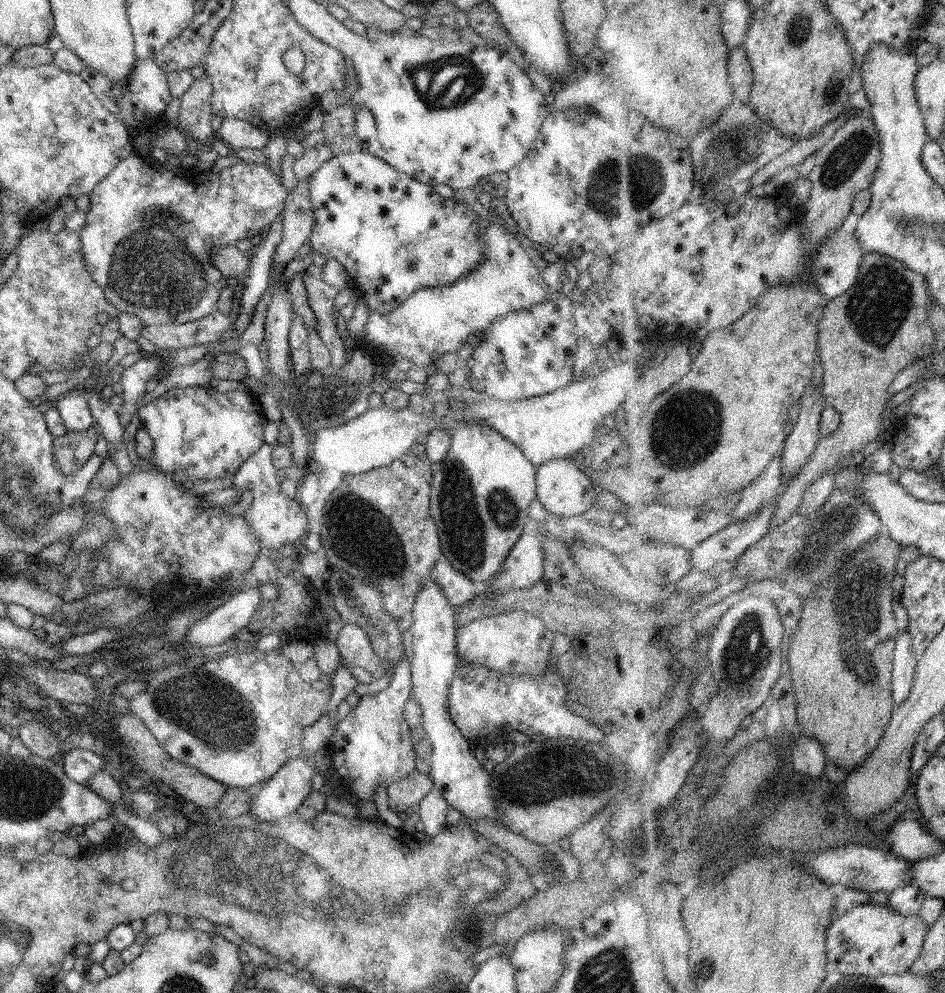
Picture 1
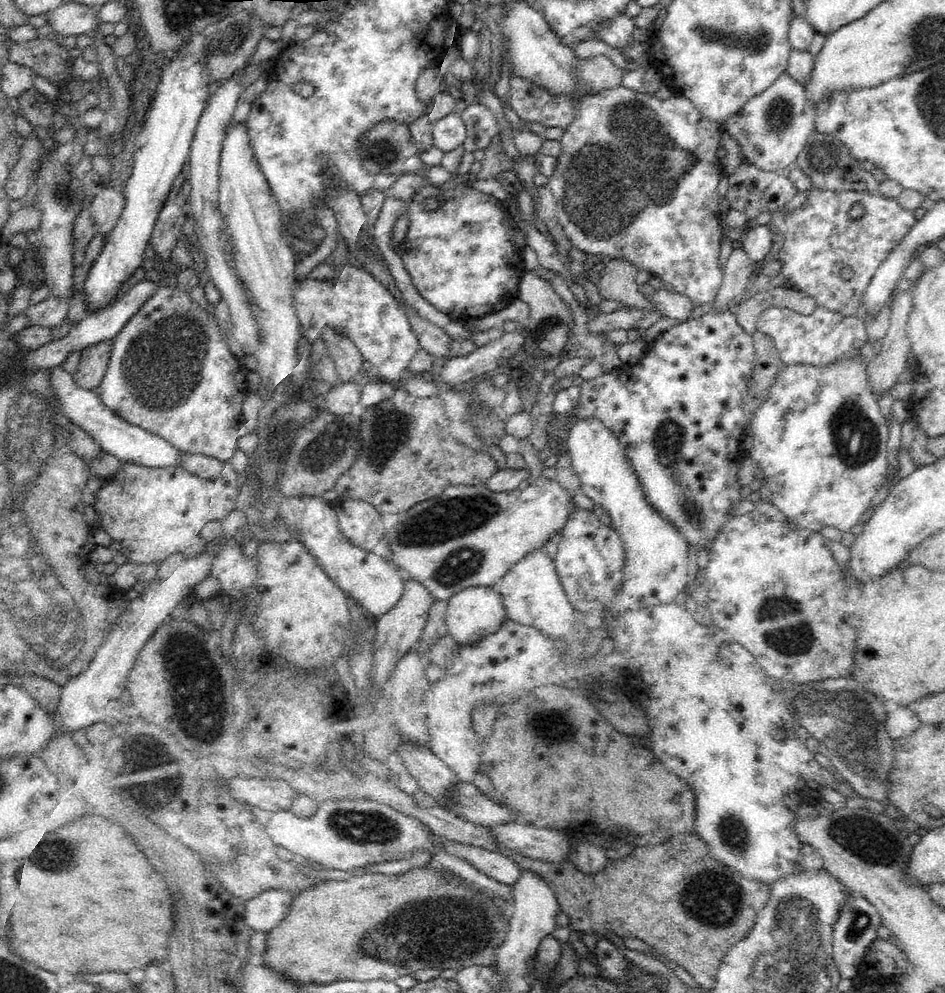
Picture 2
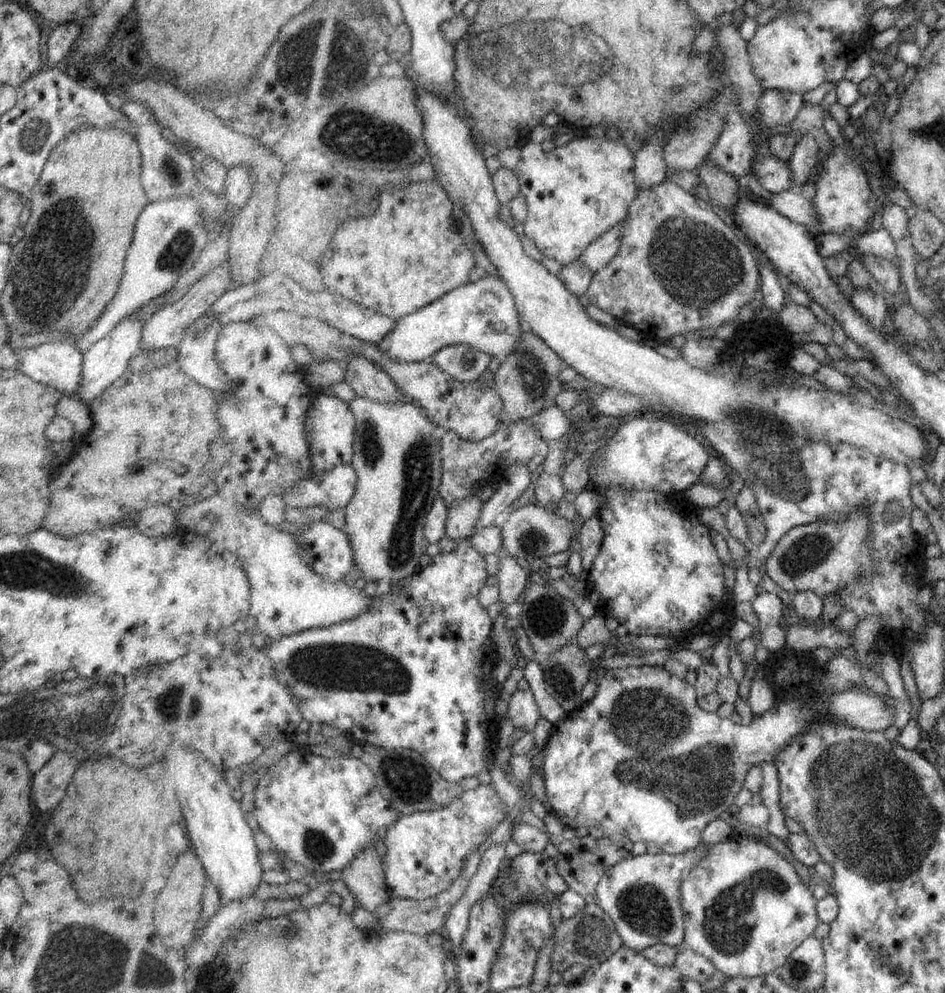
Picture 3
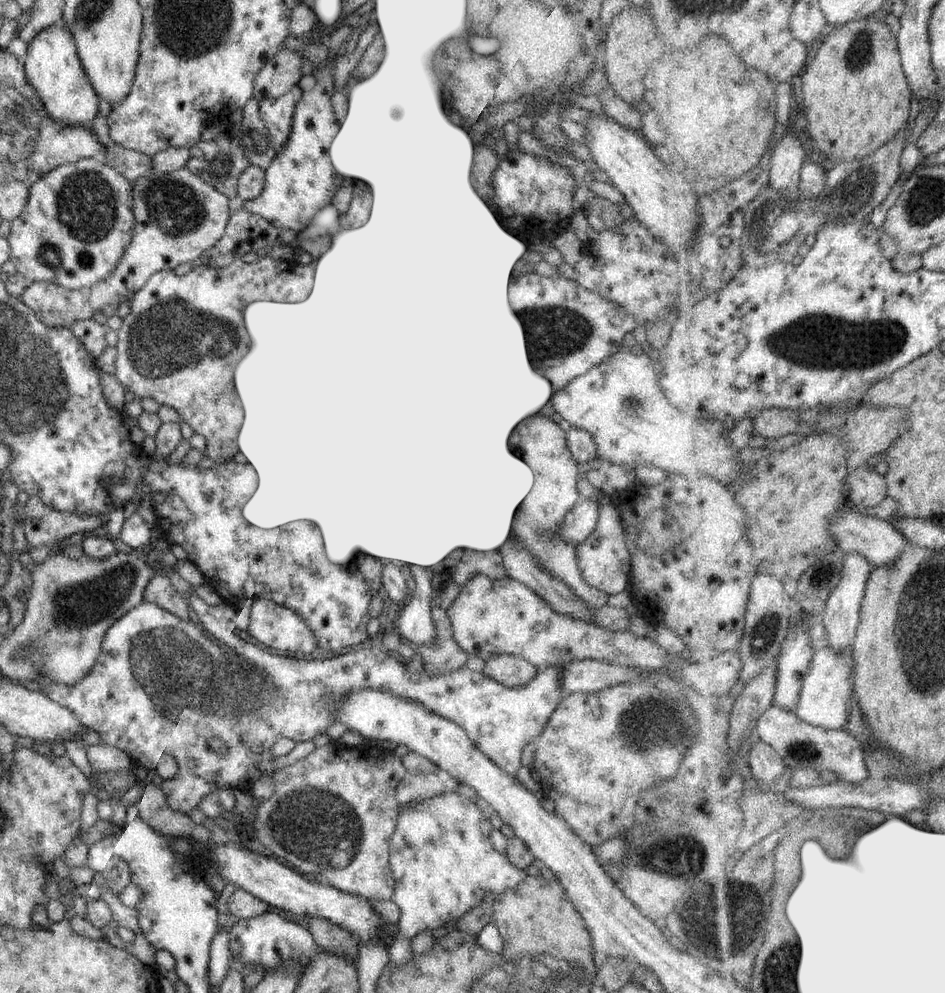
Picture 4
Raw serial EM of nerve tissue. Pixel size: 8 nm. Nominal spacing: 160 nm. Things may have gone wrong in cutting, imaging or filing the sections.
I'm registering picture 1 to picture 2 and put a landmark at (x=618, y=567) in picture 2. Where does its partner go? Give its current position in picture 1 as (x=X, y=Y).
(x=537, y=335)

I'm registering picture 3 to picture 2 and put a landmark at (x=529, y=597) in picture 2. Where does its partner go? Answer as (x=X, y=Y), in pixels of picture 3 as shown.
(x=318, y=482)

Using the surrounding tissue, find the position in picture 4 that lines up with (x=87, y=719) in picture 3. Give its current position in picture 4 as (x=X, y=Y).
(x=771, y=220)

